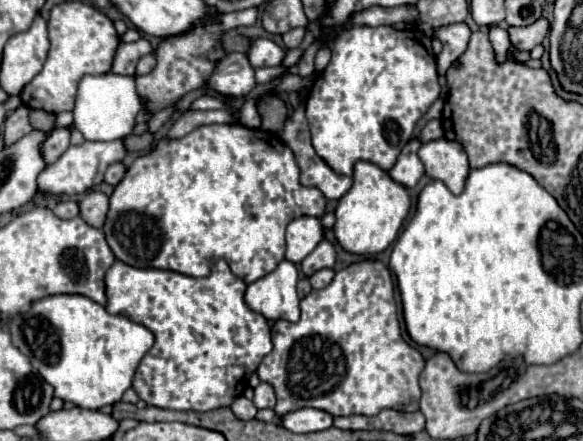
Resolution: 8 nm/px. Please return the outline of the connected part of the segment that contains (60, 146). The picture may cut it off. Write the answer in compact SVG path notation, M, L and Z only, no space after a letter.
M52 131L50 139L42 145L42 155L46 159L46 163L54 163L62 157L62 153L70 147L70 131Z

